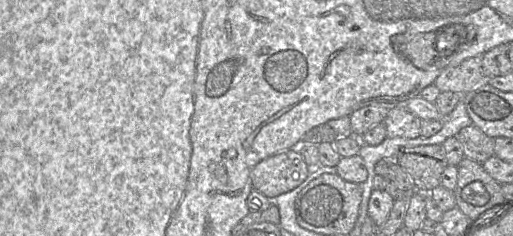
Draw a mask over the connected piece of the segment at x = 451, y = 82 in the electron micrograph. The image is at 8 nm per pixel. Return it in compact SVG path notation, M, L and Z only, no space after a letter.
M475 56L456 67L444 68L434 84L441 92L451 91L462 95L473 91L484 81L482 56Z

